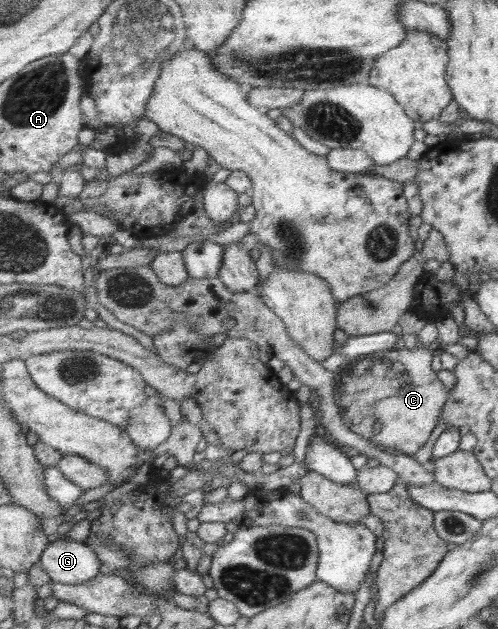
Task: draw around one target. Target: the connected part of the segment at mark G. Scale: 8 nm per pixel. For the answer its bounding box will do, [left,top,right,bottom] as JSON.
[39,537,102,584]

